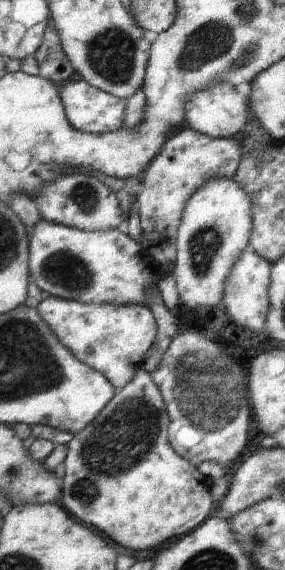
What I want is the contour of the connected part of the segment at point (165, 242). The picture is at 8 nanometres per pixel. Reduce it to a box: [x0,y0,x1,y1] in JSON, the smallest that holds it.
[136,128,241,266]

